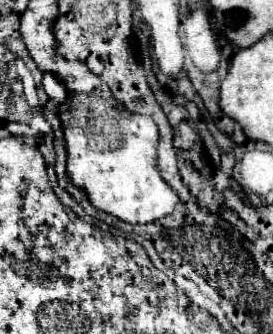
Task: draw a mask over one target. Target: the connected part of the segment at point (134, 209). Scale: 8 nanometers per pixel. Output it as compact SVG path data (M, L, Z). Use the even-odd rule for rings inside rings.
M61 58L59 72L55 72L59 80L65 84L69 92L69 102L63 102L59 108L59 118L63 122L63 134L67 144L67 176L69 180L81 188L89 202L123 222L129 224L149 224L173 212L179 196L161 180L157 172L157 142L159 130L151 116L141 116L129 112L123 104L119 104L109 86L95 76L83 62L67 62Z

